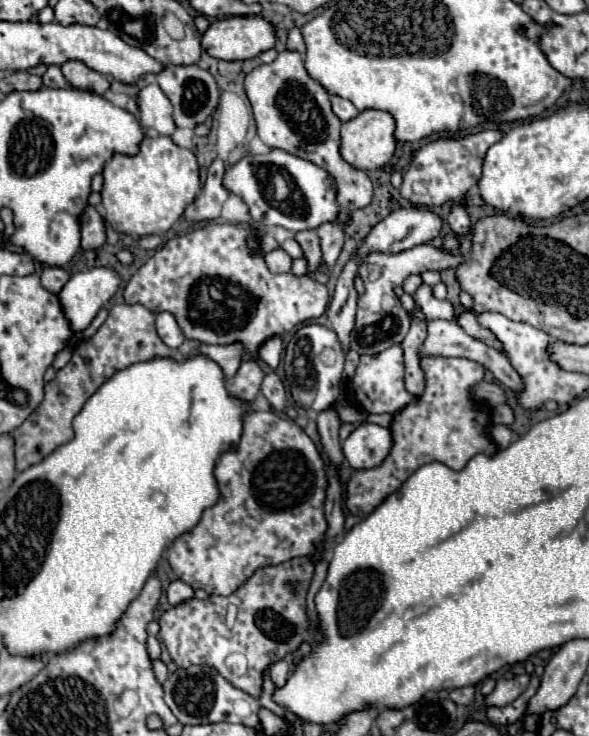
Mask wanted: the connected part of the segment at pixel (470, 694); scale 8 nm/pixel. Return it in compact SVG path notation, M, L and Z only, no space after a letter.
M463 687L450 692L450 698L458 705L469 705L475 696L474 687Z

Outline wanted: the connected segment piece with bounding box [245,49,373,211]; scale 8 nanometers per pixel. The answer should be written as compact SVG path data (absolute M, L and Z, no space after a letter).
M281 51L269 65L257 65L245 77L245 93L253 107L259 139L275 149L307 159L323 167L337 183L337 203L341 209L361 209L371 203L373 185L365 171L353 169L339 153L341 121L331 111L331 101L321 83L309 77L301 53Z

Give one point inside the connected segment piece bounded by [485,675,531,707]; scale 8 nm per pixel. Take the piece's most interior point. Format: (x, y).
(507, 690)

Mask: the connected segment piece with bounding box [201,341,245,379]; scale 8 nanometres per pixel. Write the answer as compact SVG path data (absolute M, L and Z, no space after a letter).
M239 341L229 343L229 345L203 345L201 353L211 357L213 361L217 361L225 371L225 377L229 379L237 373L239 365L241 365L241 357L245 353L245 347Z

